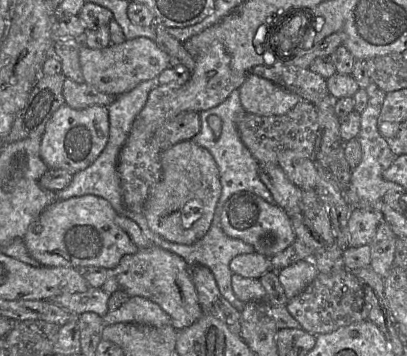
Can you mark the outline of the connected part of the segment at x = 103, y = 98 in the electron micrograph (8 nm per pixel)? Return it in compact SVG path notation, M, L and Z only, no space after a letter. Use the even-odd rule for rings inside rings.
M66 79L62 94L65 104L73 109L84 109L93 105L109 106L116 96L101 92L87 83Z

